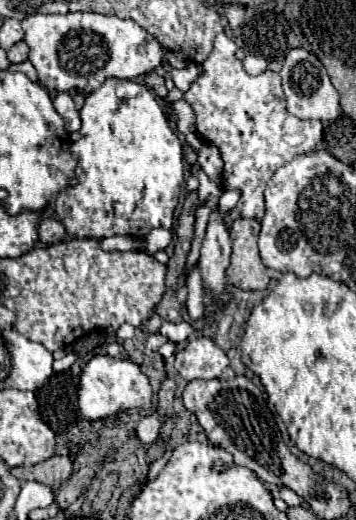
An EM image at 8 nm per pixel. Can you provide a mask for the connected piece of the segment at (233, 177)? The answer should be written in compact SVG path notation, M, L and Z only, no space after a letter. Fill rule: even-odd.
M218 34L214 40L212 54L202 62L204 72L198 76L198 80L192 84L192 88L182 96L186 100L196 116L196 132L202 140L214 144L220 150L220 156L224 160L224 172L222 172L222 186L224 190L240 190L240 200L236 208L240 210L242 218L256 218L262 220L264 214L264 188L266 182L272 178L274 170L290 162L292 158L300 154L312 154L322 140L322 122L320 120L300 120L294 114L286 110L286 98L280 84L280 74L266 70L260 76L250 76L242 62L234 56L234 50L238 46L226 36Z

